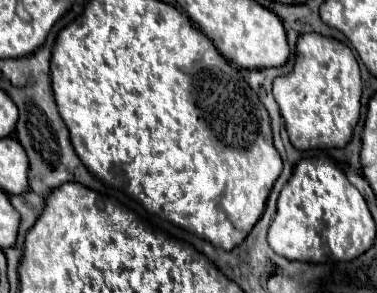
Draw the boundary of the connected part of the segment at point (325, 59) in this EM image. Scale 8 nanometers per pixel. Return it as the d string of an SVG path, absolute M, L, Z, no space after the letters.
M305 33L297 41L293 71L273 81L273 95L295 149L345 147L359 121L361 73L357 59L345 43L319 33Z

